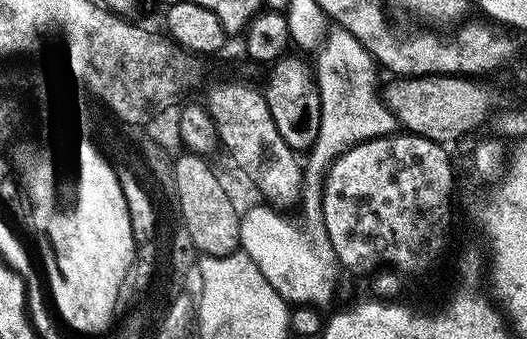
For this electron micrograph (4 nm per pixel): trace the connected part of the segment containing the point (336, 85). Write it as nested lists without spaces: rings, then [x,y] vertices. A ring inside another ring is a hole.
[[[338,26],[328,27],[327,38],[318,56],[319,61],[314,61],[313,71],[319,83],[321,130],[317,134],[317,142],[313,142],[306,153],[307,160],[305,156],[301,200],[307,203],[307,209],[303,212],[307,220],[286,220],[279,213],[282,211],[271,206],[251,208],[240,215],[240,249],[253,258],[253,262],[257,262],[257,270],[265,274],[269,286],[273,286],[273,290],[277,290],[277,294],[281,294],[281,298],[291,306],[324,306],[334,298],[335,287],[339,284],[339,260],[320,220],[323,183],[331,165],[356,144],[364,144],[378,136],[390,136],[397,128],[395,115],[387,109],[380,93],[379,96],[375,93],[376,69],[372,67],[371,56],[361,42],[349,34],[349,30]],[[347,68],[354,78],[350,92],[347,92],[345,84]]]

